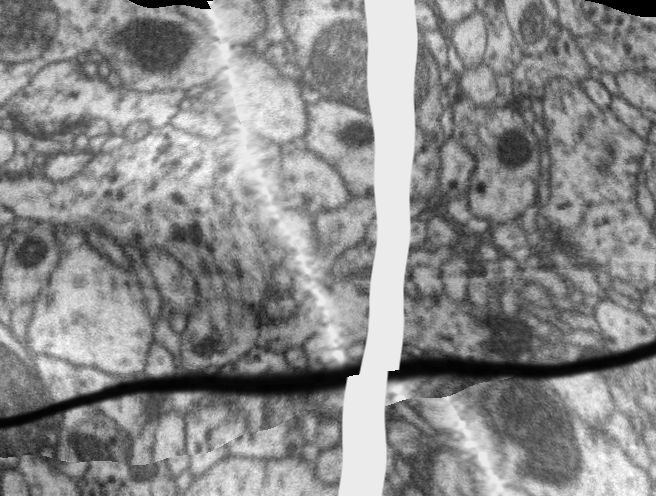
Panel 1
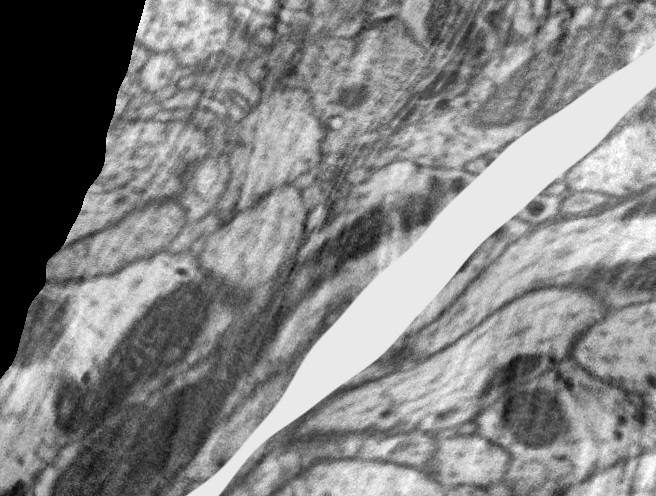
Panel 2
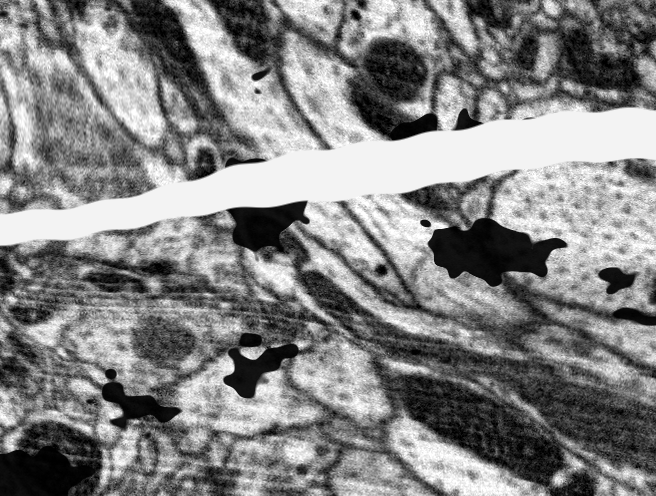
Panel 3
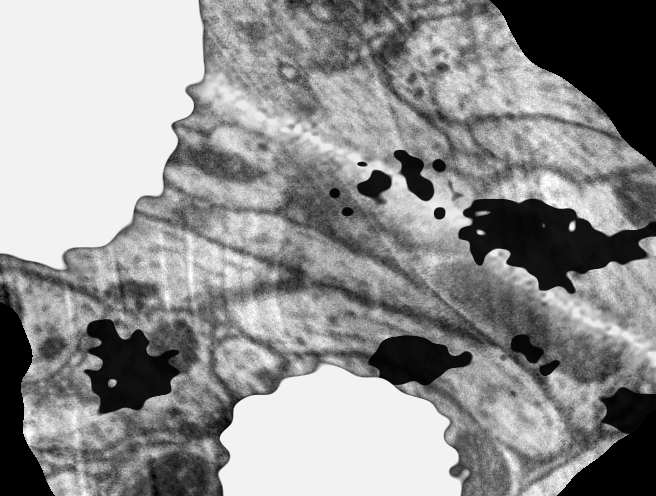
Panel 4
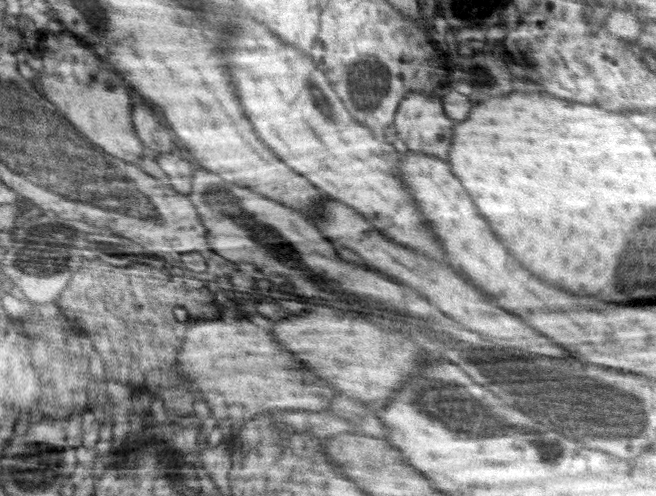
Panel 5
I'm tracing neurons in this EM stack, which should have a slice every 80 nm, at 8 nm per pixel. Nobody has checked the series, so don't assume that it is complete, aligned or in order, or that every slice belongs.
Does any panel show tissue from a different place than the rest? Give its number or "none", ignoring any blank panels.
1

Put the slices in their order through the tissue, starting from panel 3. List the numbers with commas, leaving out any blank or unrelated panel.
3, 2, 5, 4

